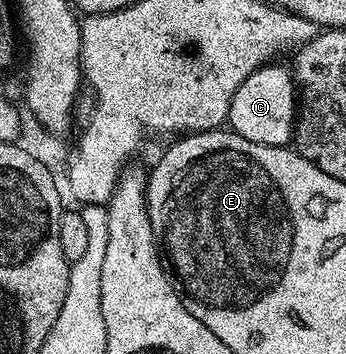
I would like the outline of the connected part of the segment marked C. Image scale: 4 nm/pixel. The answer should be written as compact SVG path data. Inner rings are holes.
M278 63L266 64L240 82L240 90L232 94L232 106L228 106L226 119L229 131L240 138L248 138L248 142L260 142L264 146L284 148L294 138L296 85L293 71Z

